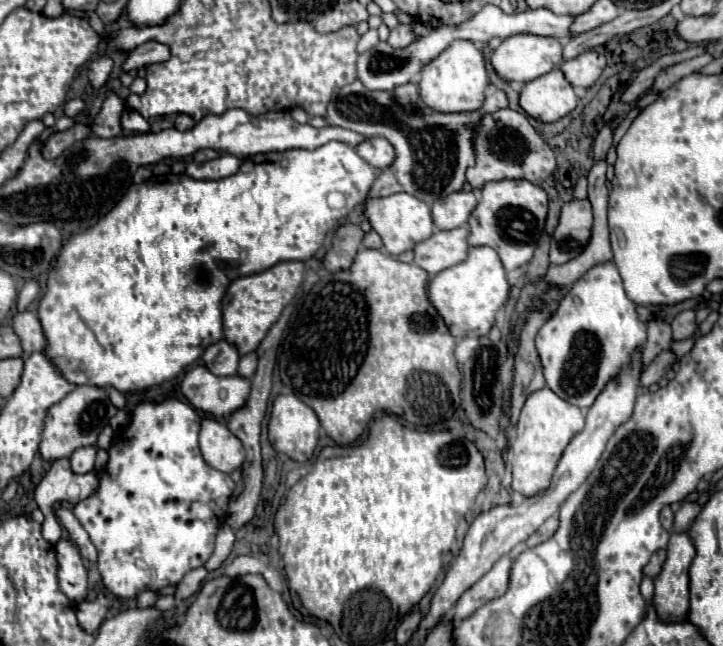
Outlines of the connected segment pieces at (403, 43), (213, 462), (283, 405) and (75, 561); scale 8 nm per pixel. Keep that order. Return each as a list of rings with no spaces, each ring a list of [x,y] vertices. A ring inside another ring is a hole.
[[[398,25],[396,29],[390,31],[390,37],[388,37],[388,43],[394,47],[394,49],[402,49],[402,47],[408,47],[412,41],[414,41],[414,29],[412,25]]]
[[[202,419],[200,449],[204,461],[222,473],[232,473],[246,459],[242,441],[218,419]]]
[[[278,395],[272,405],[272,415],[268,423],[268,435],[270,443],[278,453],[288,455],[294,461],[308,461],[316,449],[318,443],[318,431],[320,431],[320,421],[316,413],[300,401],[296,395]]]
[[[60,539],[56,543],[58,557],[58,585],[62,593],[72,601],[80,603],[88,595],[88,575],[78,553],[78,547],[70,539]]]

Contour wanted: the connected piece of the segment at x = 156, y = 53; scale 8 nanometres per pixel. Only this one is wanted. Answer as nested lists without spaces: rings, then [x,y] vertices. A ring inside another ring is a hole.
[[[150,41],[150,43],[144,43],[140,45],[136,51],[132,51],[126,61],[124,61],[124,71],[130,71],[130,69],[140,69],[144,65],[150,65],[150,63],[156,63],[156,61],[166,61],[170,57],[168,53],[168,47],[166,45],[160,45],[156,41]]]

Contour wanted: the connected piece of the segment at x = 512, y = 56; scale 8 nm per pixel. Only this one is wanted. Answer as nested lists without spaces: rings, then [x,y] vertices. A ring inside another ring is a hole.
[[[512,35],[506,37],[500,47],[492,53],[492,67],[498,71],[498,75],[506,81],[532,81],[552,69],[556,69],[562,63],[562,45],[556,37],[540,37],[540,35]]]

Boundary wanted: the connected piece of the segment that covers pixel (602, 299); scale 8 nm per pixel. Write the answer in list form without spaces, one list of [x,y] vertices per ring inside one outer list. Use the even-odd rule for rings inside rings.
[[[614,263],[596,265],[584,273],[536,335],[546,385],[576,407],[590,407],[604,385],[620,373],[632,349],[644,343],[646,323],[638,319],[636,305],[626,297]]]

